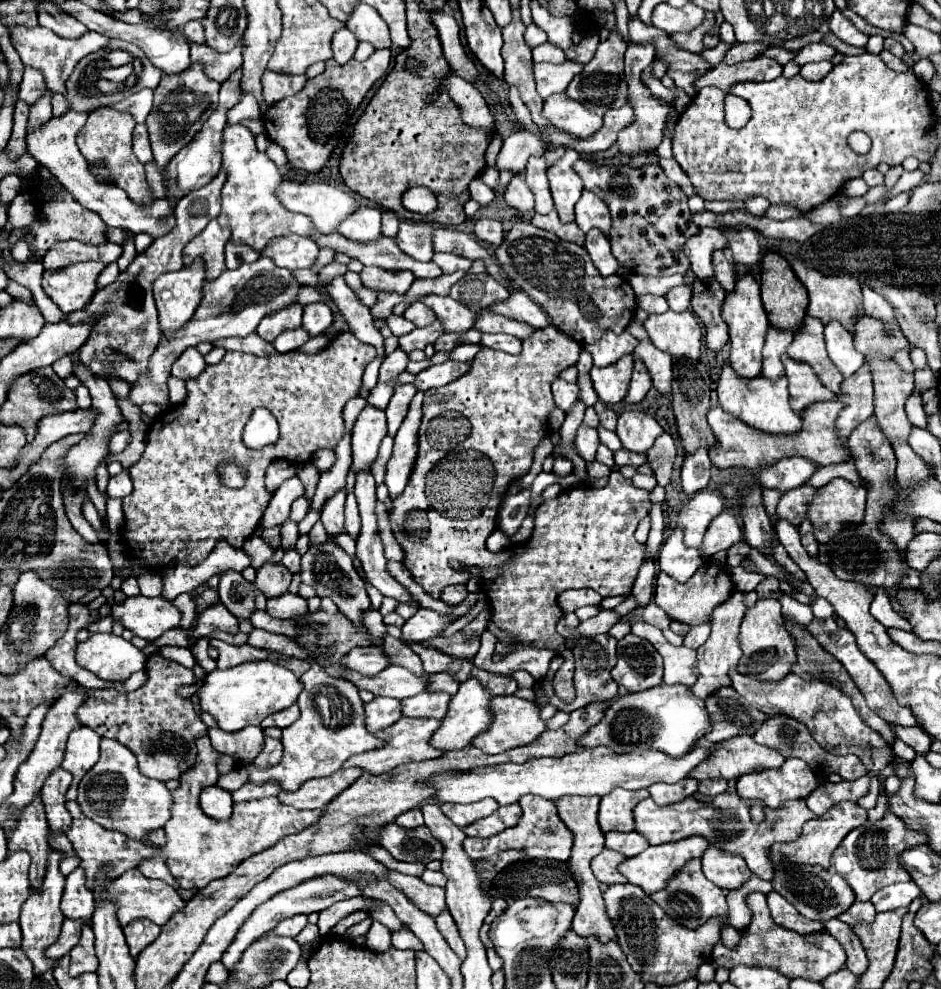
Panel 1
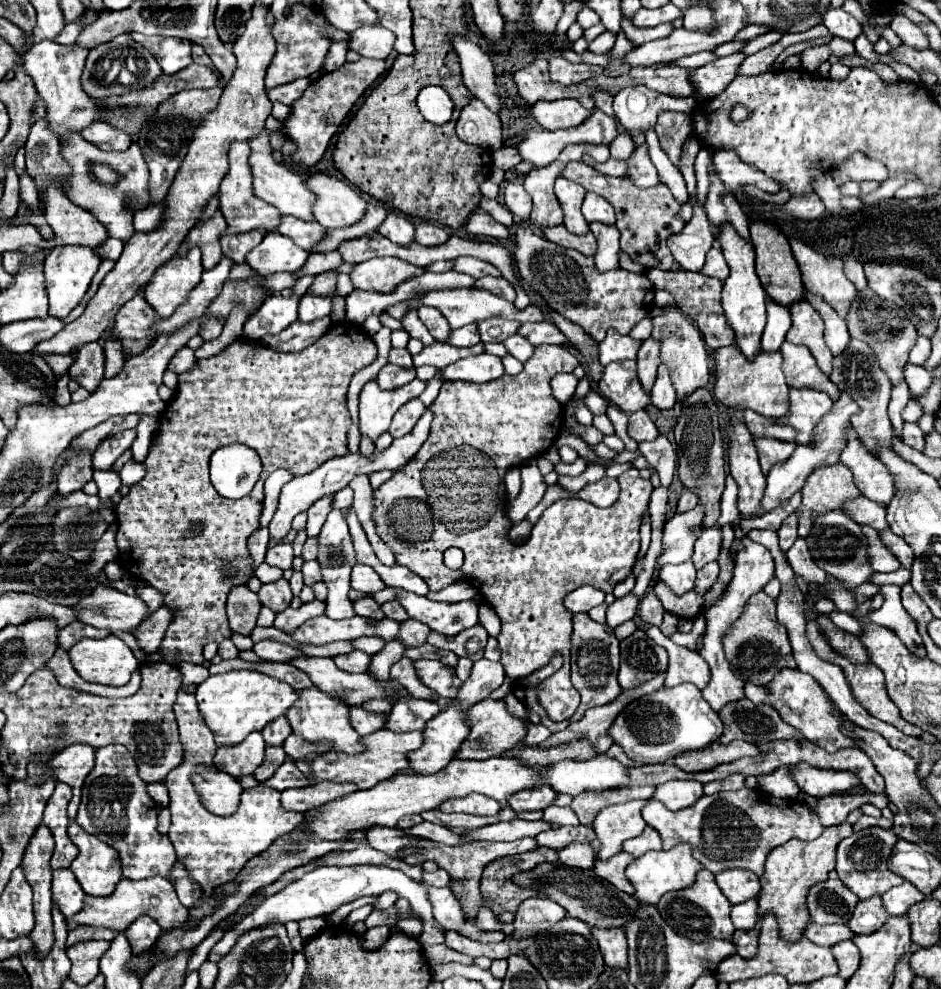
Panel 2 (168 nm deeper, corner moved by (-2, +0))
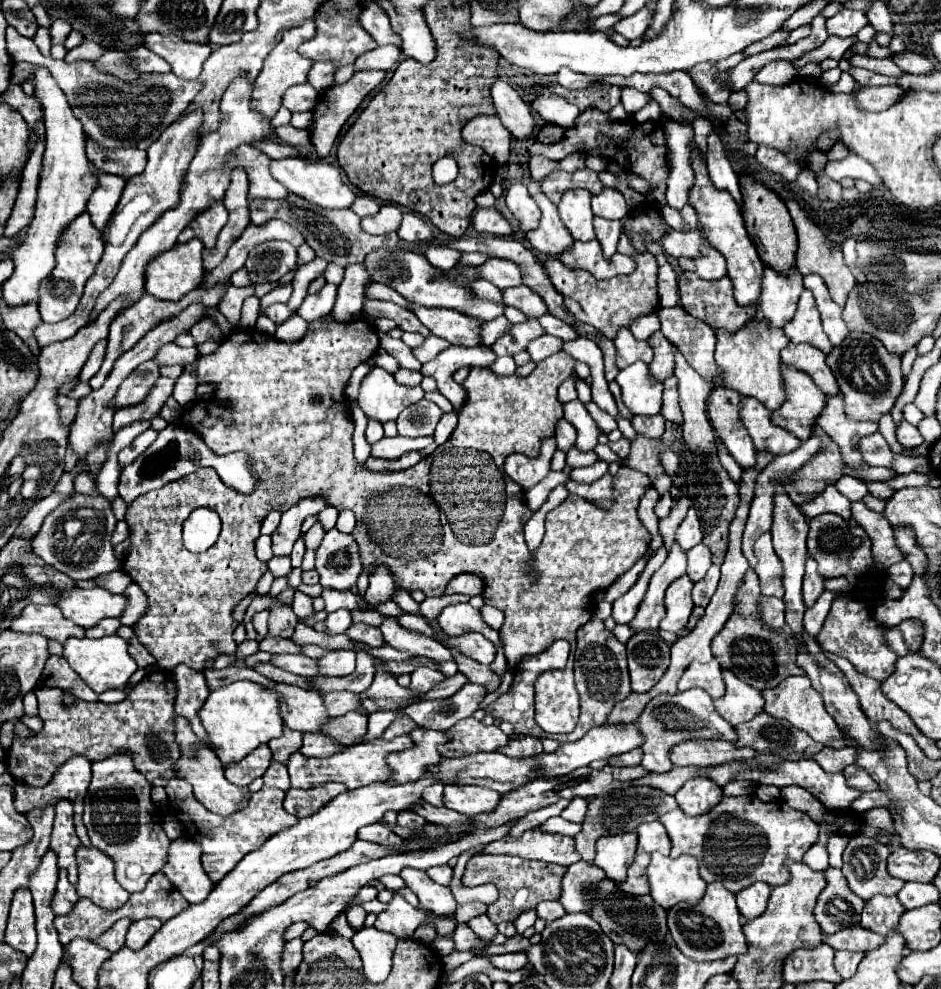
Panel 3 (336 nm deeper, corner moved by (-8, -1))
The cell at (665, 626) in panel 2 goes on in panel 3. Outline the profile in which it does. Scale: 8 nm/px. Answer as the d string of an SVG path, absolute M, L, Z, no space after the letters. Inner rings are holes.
M681 576L679 580L675 580L675 584L671 584L667 588L665 594L665 618L659 624L661 630L669 630L679 634L689 620L689 614L693 610L693 600L691 600L691 588L693 582L687 580L687 576Z

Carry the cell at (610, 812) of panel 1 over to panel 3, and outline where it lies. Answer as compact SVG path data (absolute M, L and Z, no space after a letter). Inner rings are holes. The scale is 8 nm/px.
M637 834L607 836L597 842L595 866L599 866L609 880L621 884L625 882L627 868L635 858L635 848L637 848Z

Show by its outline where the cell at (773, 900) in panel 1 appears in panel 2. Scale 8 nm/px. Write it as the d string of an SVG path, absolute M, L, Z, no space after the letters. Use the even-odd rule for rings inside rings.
M809 921L809 925L803 931L805 939L817 943L817 945L825 945L831 947L833 943L839 943L841 939L851 939L853 931L849 931L847 925L817 925L813 921Z

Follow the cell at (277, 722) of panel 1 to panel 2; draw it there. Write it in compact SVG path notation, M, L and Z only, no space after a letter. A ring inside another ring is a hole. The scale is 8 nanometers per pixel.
M277 717L263 731L263 739L267 745L283 745L283 741L291 735L291 725L287 717Z

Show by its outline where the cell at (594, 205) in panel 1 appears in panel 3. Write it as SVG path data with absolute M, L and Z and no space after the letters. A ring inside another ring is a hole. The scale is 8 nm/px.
M603 188L601 194L593 196L593 214L607 220L621 220L629 212L625 198L615 188Z

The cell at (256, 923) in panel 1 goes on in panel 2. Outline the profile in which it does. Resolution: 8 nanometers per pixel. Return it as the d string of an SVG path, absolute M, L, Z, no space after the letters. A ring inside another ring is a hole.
M377 865L317 867L315 871L307 873L299 881L289 883L283 891L267 897L261 905L257 905L257 909L251 915L247 915L231 931L227 931L225 937L211 949L209 961L221 961L233 949L237 939L241 935L249 933L251 929L261 929L261 927L269 927L269 925L285 925L289 921L301 921L301 919L307 919L307 917L325 917L325 915L333 913L335 909L339 909L341 905L359 899L361 895L379 895L379 893L385 893L385 891L395 891L399 897L403 897L411 903L413 911L419 913L419 917L423 921L423 935L419 937L419 943L423 947L445 941L443 931L439 931L437 925L435 925L433 907L431 907L431 901L429 901L429 891L427 891L427 885L423 881L415 881L415 879L407 877L403 871L397 871L397 869L391 869L391 867L377 867Z

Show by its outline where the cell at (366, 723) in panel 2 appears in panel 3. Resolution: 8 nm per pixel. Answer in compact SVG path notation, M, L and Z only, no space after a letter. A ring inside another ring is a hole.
M347 712L343 716L331 718L323 728L321 734L331 738L341 746L351 746L363 740L367 734L367 718L359 712Z

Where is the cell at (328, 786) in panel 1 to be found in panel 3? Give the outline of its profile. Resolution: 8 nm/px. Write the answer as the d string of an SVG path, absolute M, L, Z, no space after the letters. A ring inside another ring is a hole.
M334 782L307 790L289 788L285 794L283 808L289 814L295 814L297 818L305 818L305 816L314 814L334 797L345 791L347 791L347 787L344 784Z

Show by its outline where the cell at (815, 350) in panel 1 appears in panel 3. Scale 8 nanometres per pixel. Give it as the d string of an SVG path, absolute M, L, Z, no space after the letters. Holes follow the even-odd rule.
M807 288L803 290L803 294L799 298L795 316L783 326L783 332L787 334L787 338L793 344L807 342L811 346L817 346L825 354L829 354L829 350L831 350L831 342L827 340L827 334L821 328L821 320L819 320L819 310L815 306L815 298L813 298L813 294Z

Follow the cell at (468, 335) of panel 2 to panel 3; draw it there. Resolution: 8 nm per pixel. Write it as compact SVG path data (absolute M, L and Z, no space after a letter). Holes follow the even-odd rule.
M499 316L499 318L491 320L491 322L485 322L483 328L481 328L481 344L491 346L497 338L501 338L505 332L509 332L511 326L513 324L505 316Z

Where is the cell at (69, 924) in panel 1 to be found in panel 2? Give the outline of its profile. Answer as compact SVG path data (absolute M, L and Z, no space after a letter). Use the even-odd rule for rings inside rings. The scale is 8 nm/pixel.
M77 925L75 929L69 931L69 937L67 937L67 947L71 947L73 943L77 941L87 941L87 939L113 939L115 931L111 929L99 929L99 927L89 927L89 925Z

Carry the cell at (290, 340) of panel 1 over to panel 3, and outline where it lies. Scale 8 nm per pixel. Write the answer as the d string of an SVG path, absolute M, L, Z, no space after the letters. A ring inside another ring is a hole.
M293 314L289 320L285 320L285 322L281 322L277 326L277 334L275 336L279 340L285 340L285 342L295 342L295 340L303 338L305 332L307 332L307 322L301 316Z

